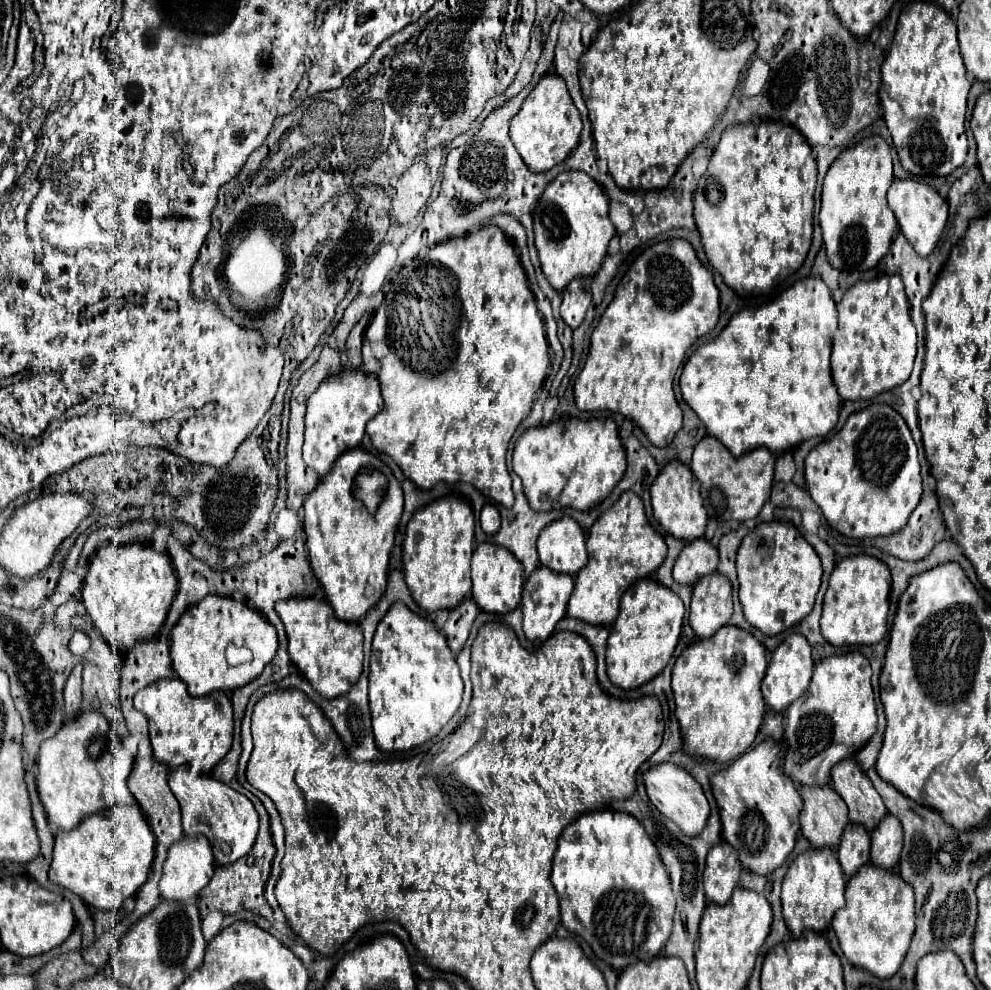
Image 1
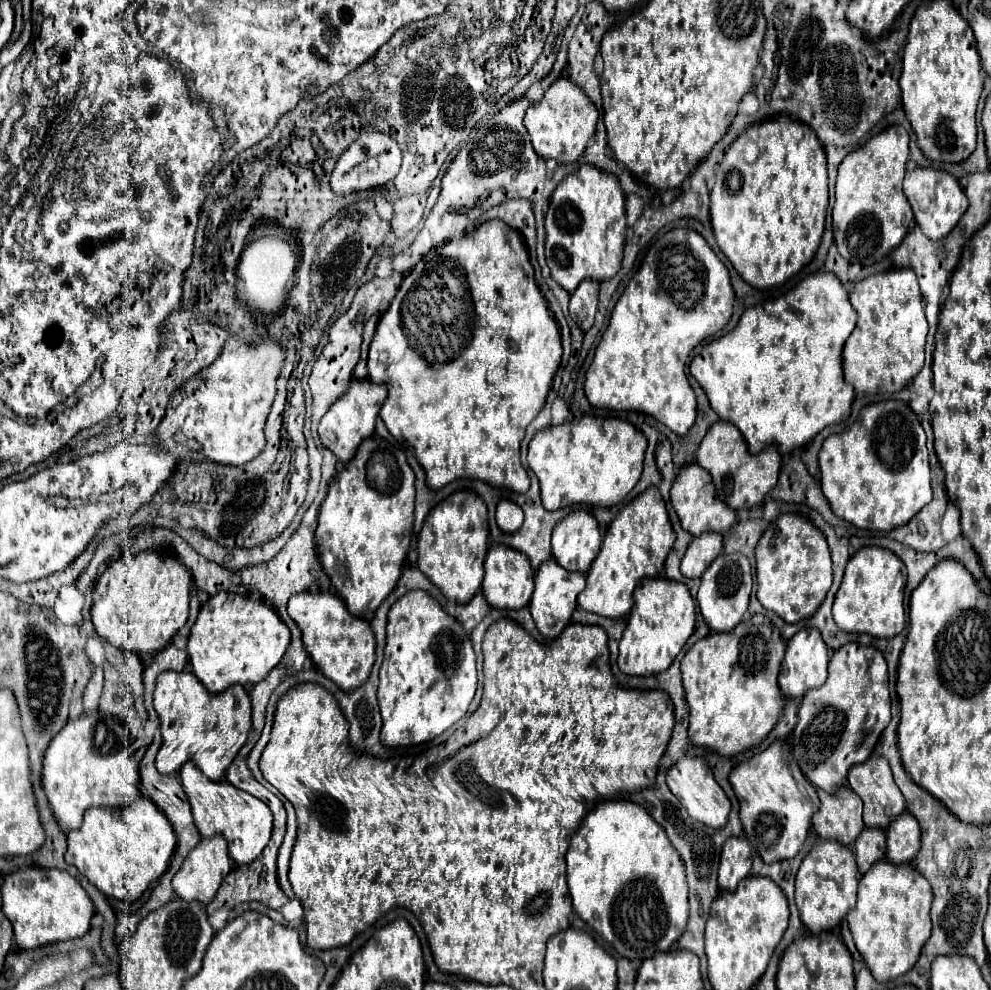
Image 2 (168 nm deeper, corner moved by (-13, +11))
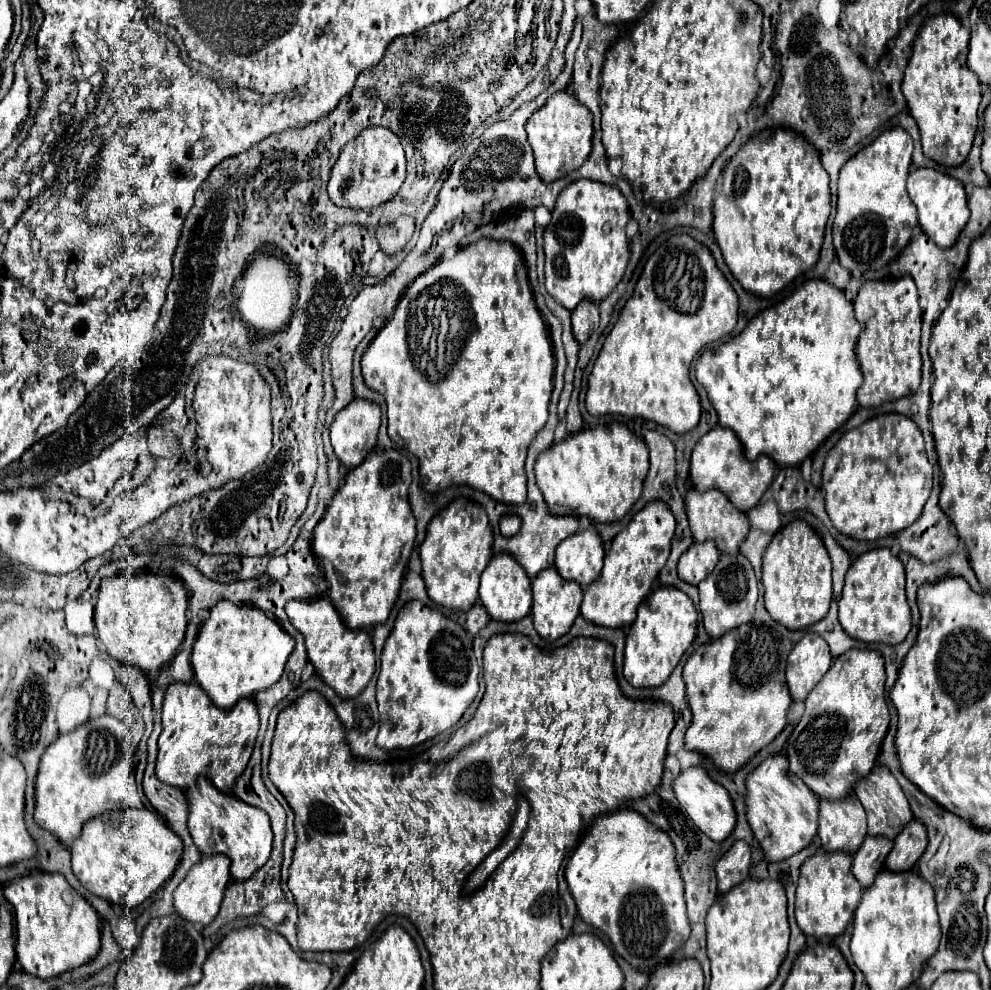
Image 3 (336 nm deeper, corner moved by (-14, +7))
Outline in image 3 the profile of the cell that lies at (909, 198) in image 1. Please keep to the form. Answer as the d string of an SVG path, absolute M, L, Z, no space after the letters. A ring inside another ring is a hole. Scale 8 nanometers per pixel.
M914 168L908 176L908 194L910 194L910 200L914 202L914 206L918 208L920 228L940 248L950 248L970 218L970 210L966 206L964 184L960 180L946 176L932 168Z

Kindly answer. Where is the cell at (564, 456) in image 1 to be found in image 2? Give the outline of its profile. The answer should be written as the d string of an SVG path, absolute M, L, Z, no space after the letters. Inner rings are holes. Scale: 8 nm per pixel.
M583 416L581 420L573 418L563 426L545 428L537 432L529 442L527 462L529 468L537 474L541 486L541 502L547 510L565 508L571 504L589 504L589 506L615 506L619 504L637 484L641 470L643 470L643 456L645 456L647 440L643 432L633 428L633 424L623 420L601 420L595 416Z

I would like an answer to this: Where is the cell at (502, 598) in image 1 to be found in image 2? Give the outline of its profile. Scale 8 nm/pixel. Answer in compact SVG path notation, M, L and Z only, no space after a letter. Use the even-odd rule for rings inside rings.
M493 544L487 550L485 558L485 578L483 578L483 596L487 602L495 608L507 608L507 610L519 610L529 604L533 594L533 568L523 556L523 552L515 552L513 548L507 548L505 544Z

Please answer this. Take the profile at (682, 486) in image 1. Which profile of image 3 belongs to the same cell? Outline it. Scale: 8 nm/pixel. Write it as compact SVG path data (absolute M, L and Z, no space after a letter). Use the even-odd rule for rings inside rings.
M690 488L688 496L686 496L686 514L688 514L690 530L694 534L694 542L714 540L718 550L726 552L726 554L738 552L740 544L744 542L744 536L748 536L748 532L750 532L748 516L744 512L740 512L738 508L734 508L730 504L730 500L724 494L720 494L718 490L696 492L694 488Z

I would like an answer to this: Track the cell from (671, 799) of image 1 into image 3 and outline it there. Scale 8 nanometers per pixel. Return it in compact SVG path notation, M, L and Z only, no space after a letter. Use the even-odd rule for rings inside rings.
M694 766L688 768L684 772L678 774L678 778L674 780L674 794L680 802L680 806L686 810L686 814L694 820L694 824L698 828L702 828L702 832L712 838L714 842L722 842L728 834L732 834L734 826L736 826L736 810L734 810L734 802L728 794L728 790L720 784L716 784L702 766Z

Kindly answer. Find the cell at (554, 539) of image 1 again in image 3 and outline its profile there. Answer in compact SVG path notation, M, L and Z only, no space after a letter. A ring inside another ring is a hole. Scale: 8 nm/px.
M588 526L564 540L556 550L556 570L564 580L574 580L582 588L600 578L604 546L598 532Z

